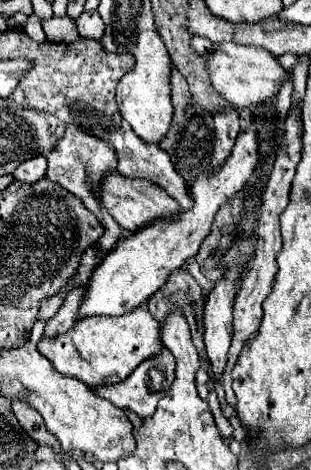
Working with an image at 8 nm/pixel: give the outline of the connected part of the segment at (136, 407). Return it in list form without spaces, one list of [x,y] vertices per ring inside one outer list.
[[[164,347],[162,353],[158,357],[152,357],[144,363],[140,363],[132,375],[128,379],[124,379],[122,383],[116,383],[116,385],[100,385],[100,387],[94,387],[94,393],[102,399],[108,399],[110,403],[114,403],[116,407],[120,409],[128,409],[128,411],[134,411],[138,417],[146,419],[150,415],[154,415],[156,411],[156,405],[158,401],[168,393],[170,385],[172,385],[172,379],[174,379],[174,369],[176,369],[176,361],[172,359],[172,353]]]

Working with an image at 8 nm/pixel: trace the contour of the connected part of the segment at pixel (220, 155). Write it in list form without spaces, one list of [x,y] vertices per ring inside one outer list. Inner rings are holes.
[[[224,109],[214,117],[214,159],[212,167],[220,167],[232,153],[236,135],[240,133],[238,113],[234,109]]]

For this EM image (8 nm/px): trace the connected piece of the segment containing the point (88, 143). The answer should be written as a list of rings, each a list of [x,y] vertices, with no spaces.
[[[70,123],[66,127],[64,137],[58,141],[56,149],[48,155],[48,173],[46,173],[46,177],[52,179],[54,183],[60,183],[64,189],[68,189],[72,195],[76,195],[104,225],[104,235],[98,239],[98,243],[102,247],[100,255],[106,255],[106,251],[110,251],[118,243],[118,239],[122,237],[120,225],[112,219],[112,215],[100,203],[100,185],[110,173],[116,171],[116,165],[118,165],[116,161],[118,161],[116,151],[112,149],[112,145],[108,141],[86,133],[84,129],[80,129],[74,123]]]

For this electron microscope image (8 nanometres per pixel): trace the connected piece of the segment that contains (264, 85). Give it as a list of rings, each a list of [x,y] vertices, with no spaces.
[[[220,43],[212,55],[208,55],[208,73],[216,91],[224,95],[236,107],[264,105],[272,103],[280,91],[280,85],[288,79],[290,71],[280,65],[274,53],[264,47],[238,45],[238,43]]]

